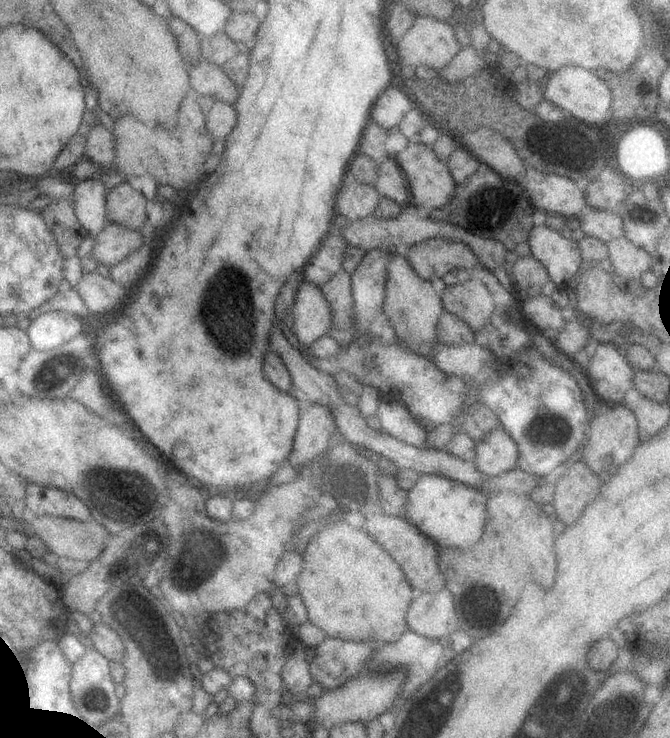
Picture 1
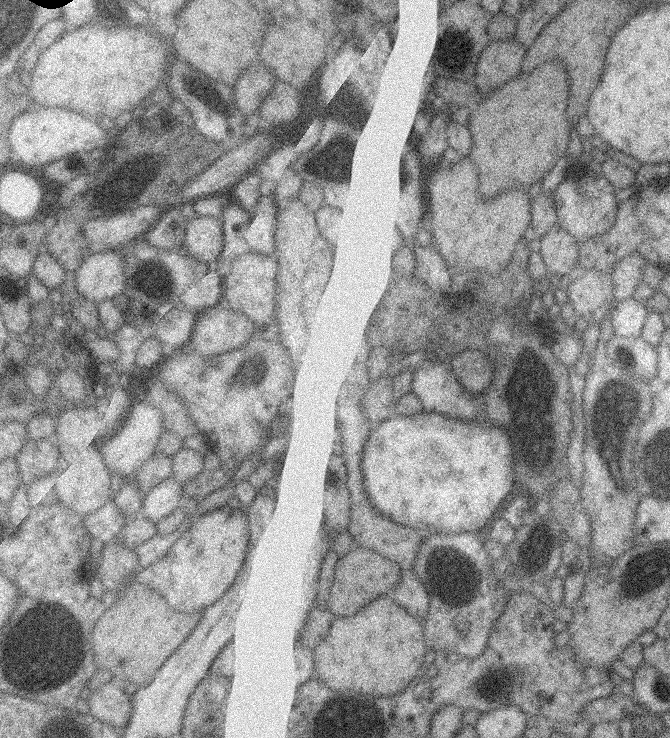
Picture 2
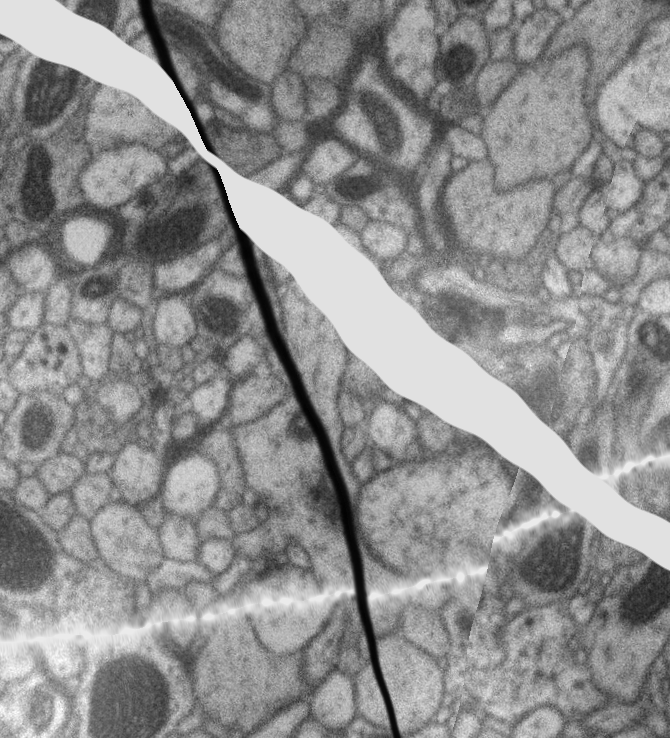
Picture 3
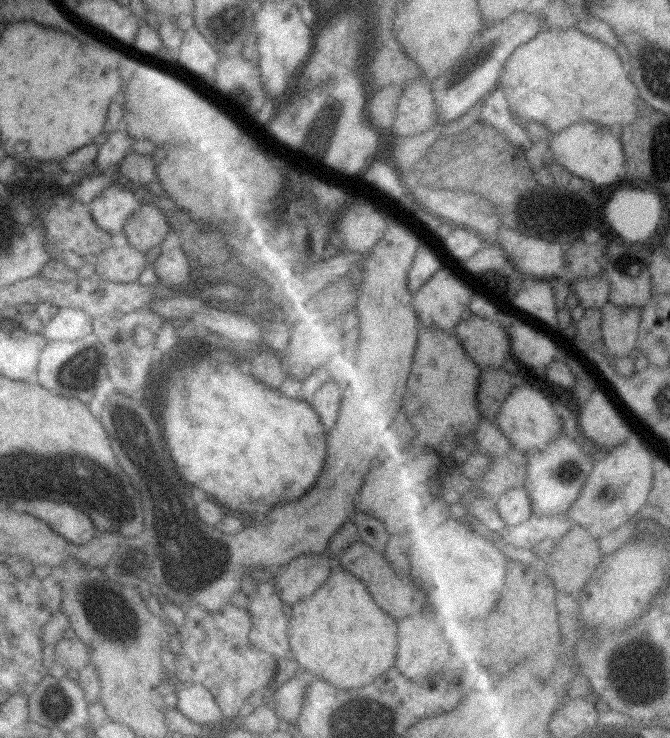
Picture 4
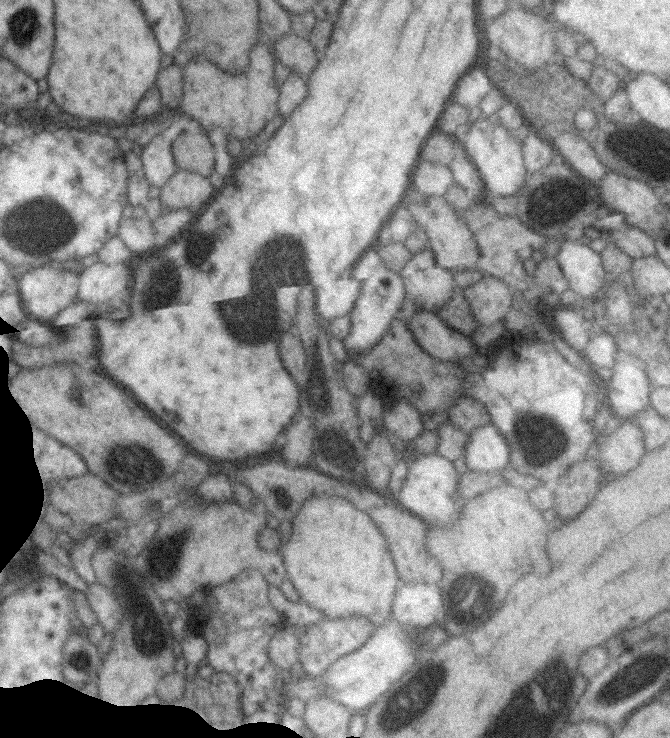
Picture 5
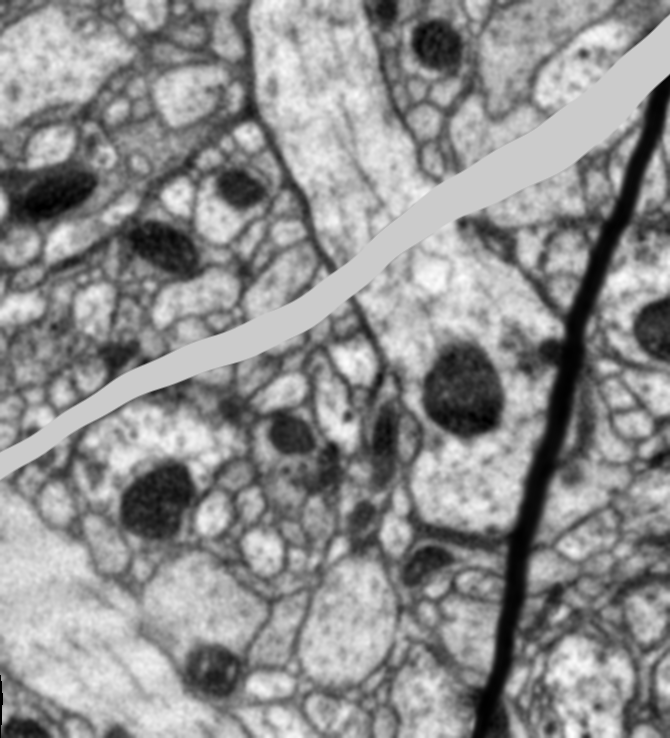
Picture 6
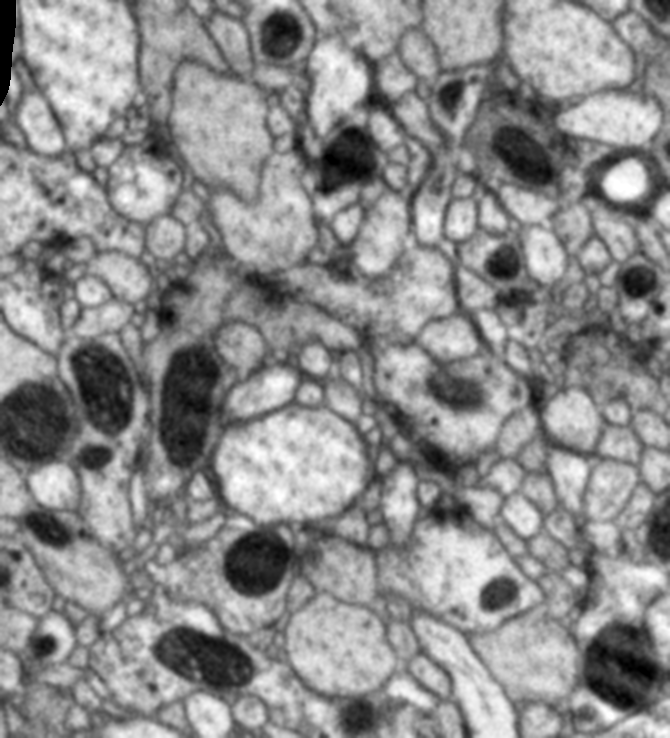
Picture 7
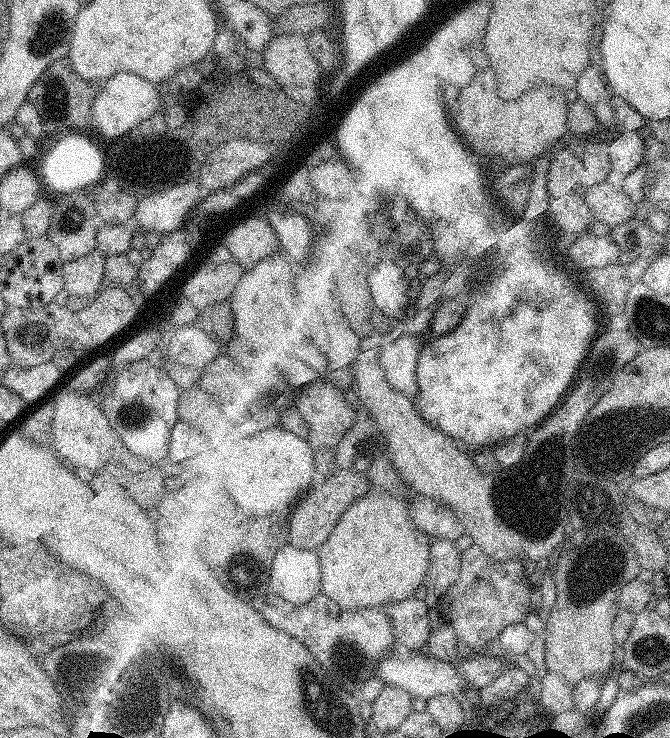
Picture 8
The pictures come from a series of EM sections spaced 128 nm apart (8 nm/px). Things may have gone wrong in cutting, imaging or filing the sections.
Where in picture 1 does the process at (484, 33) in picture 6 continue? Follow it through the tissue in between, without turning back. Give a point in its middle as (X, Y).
(130, 55)

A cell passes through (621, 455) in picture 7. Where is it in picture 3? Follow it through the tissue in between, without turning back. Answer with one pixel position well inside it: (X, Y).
(94, 492)

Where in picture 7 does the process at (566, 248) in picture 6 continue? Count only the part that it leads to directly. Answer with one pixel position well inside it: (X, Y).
(165, 238)

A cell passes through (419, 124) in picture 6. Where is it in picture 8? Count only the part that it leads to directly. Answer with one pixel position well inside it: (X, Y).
(466, 27)

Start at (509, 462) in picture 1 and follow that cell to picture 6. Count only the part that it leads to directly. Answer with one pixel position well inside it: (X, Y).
(218, 511)

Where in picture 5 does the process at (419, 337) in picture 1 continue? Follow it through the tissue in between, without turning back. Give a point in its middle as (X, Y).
(423, 278)

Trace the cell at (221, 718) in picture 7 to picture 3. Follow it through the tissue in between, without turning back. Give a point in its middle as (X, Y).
(542, 727)

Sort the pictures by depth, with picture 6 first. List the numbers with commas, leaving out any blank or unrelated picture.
6, 5, 1, 8, 4, 3, 2, 7

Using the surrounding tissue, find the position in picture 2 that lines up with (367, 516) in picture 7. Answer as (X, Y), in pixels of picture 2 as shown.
(347, 524)

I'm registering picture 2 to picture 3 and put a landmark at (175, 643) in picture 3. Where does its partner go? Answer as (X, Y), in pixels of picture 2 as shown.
(90, 593)

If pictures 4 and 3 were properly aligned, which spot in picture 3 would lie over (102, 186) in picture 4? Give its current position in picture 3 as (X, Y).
(625, 169)

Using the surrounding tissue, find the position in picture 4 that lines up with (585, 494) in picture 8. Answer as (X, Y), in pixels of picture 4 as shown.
(137, 556)

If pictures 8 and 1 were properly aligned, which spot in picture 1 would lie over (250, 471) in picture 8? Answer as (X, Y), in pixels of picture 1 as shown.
(468, 518)

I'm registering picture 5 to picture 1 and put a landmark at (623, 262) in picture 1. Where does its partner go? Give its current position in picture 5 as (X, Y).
(644, 277)

